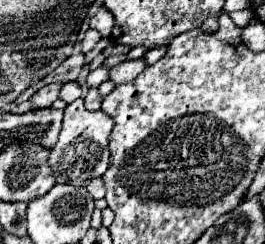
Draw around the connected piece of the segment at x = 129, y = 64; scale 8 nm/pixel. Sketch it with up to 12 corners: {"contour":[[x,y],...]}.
{"contour":[[128,59],[110,69],[110,79],[120,85],[146,69],[144,59]]}

